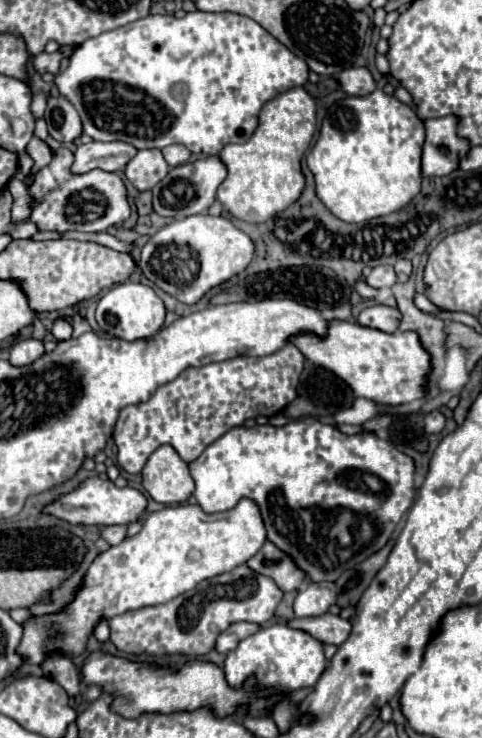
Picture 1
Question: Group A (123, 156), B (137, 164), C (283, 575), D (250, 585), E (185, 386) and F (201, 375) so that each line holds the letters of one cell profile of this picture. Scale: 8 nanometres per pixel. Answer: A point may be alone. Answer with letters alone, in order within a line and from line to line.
A
B
C
D
E F

